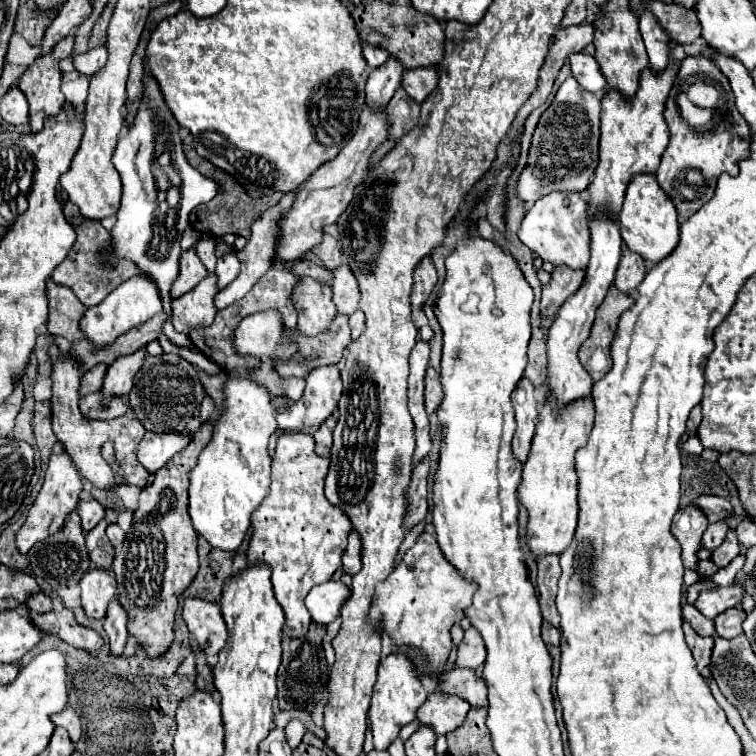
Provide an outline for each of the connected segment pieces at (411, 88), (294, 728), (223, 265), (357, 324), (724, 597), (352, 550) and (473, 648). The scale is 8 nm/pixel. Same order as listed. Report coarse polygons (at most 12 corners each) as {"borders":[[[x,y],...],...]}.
{"borders":[[[432,66],[406,70],[404,92],[418,104],[438,84]],[[292,719],[285,728],[290,748],[302,742],[306,730],[298,719]],[[232,250],[218,260],[218,286],[226,288],[238,272],[238,252]],[[362,310],[350,316],[348,324],[352,338],[362,334],[364,330],[364,314]],[[720,586],[700,592],[694,606],[706,616],[734,608],[742,586]],[[356,530],[342,554],[346,572],[362,568],[362,540]],[[468,628],[458,646],[458,668],[476,670],[486,658],[478,630]]]}

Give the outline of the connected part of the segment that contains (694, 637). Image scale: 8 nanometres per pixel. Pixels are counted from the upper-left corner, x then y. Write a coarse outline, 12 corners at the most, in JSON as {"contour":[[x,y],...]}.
{"contour":[[684,622],[686,644],[698,670],[710,676],[710,654],[714,638],[702,638]]}

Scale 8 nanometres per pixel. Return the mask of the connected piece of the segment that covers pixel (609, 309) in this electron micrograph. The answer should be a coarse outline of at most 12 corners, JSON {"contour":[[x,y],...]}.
{"contour":[[610,286],[596,310],[590,336],[578,356],[594,380],[602,372],[588,366],[588,352],[610,348],[618,320],[634,298]]}

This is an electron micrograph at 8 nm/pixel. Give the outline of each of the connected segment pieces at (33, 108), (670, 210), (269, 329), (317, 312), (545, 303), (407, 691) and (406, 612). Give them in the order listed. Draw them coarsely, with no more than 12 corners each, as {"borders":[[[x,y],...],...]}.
{"borders":[[[74,36],[34,60],[18,88],[30,106],[30,130],[40,132],[64,106],[60,60]],[[634,174],[618,214],[648,262],[678,244],[676,206],[654,174]],[[278,312],[244,318],[236,350],[260,360],[288,360],[294,342],[280,344]],[[298,278],[290,300],[302,334],[320,334],[336,316],[330,286]],[[556,266],[540,310],[554,318],[584,282],[586,270]],[[404,654],[378,664],[368,722],[386,750],[426,690]],[[422,532],[366,620],[444,670],[474,584]]]}

